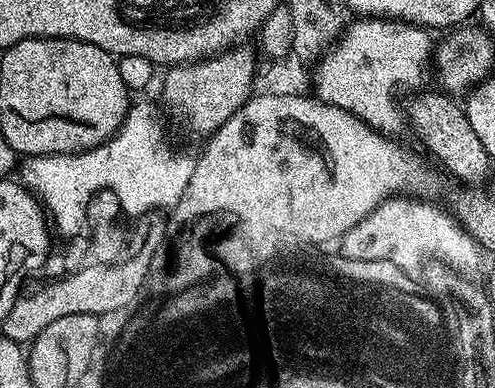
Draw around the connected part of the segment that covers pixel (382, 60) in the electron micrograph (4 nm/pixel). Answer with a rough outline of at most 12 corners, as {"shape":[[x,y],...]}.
{"shape":[[358,17],[312,67],[312,93],[397,136],[425,78],[424,26]]}

